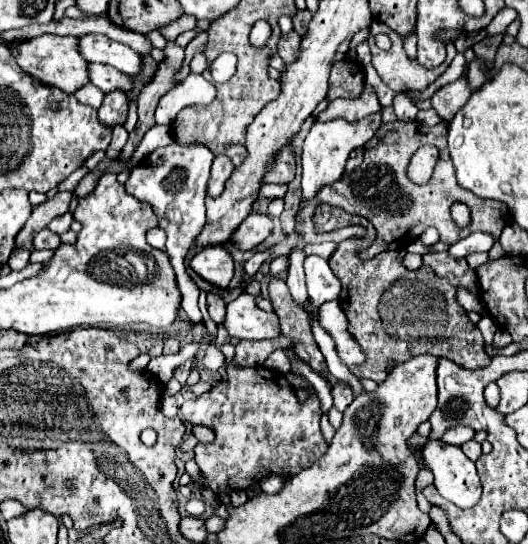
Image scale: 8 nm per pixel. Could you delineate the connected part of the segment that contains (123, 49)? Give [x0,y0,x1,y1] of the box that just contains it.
[79,35,143,77]

